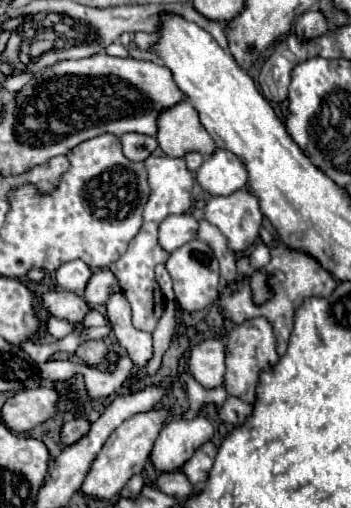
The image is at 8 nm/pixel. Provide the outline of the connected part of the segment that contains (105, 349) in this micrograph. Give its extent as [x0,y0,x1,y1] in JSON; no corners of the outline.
[74,338,114,366]

